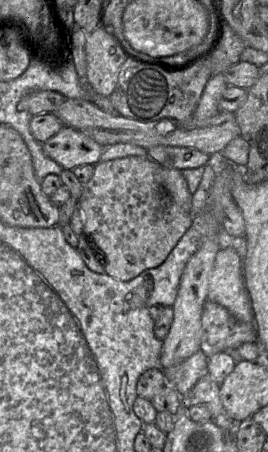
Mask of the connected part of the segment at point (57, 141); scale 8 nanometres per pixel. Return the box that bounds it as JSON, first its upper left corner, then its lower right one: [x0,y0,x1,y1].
[42,126,104,170]

